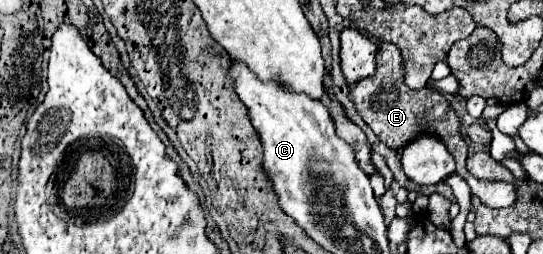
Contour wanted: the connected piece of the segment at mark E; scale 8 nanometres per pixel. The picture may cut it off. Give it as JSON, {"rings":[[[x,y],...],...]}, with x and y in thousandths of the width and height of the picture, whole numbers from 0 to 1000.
{"rings":[[[700,173],[692,252],[696,252],[692,291],[648,339],[645,386],[652,394],[659,449],[689,512],[696,551],[733,591],[740,583],[740,567],[748,567],[748,551],[759,551],[759,535],[770,535],[777,504],[792,504],[792,520],[807,520],[814,551],[821,551],[821,583],[829,583],[829,606],[840,622],[840,677],[858,709],[869,756],[888,787],[888,803],[902,819],[939,811],[950,787],[943,724],[895,717],[895,709],[873,701],[858,661],[862,559],[847,528],[847,457],[836,441],[836,425],[832,425],[832,472],[818,472],[829,441],[829,402],[821,394],[821,378],[796,346],[777,346],[777,354],[751,346],[744,323],[744,236],[740,236],[737,197],[726,173]]]}

